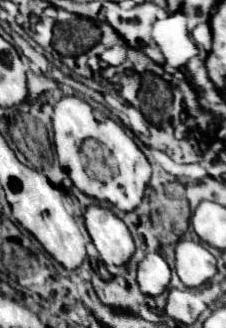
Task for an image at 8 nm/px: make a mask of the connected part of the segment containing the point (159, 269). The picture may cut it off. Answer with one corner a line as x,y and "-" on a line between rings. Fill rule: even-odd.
157,252
147,254
139,262
137,282
139,282
143,294
149,294
149,296
161,294
165,290
165,286
169,284
169,280
171,280
171,270
161,254
157,254

